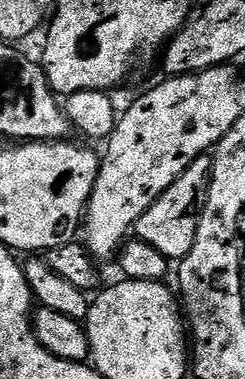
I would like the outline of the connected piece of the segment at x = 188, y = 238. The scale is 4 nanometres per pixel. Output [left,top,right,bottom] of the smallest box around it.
[136,156,213,257]

